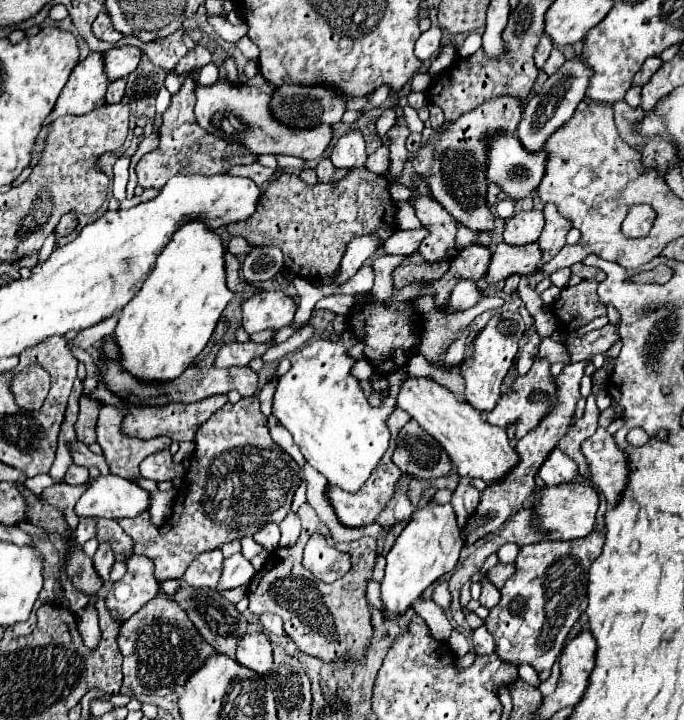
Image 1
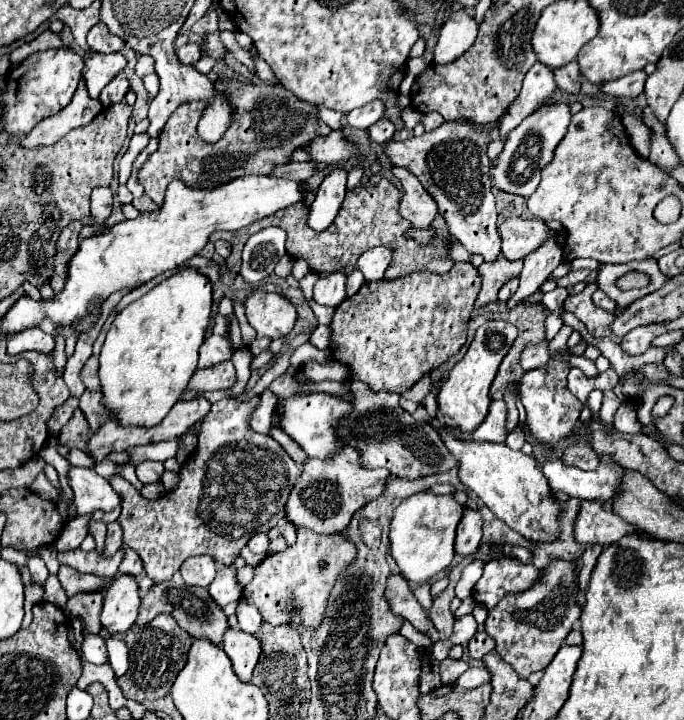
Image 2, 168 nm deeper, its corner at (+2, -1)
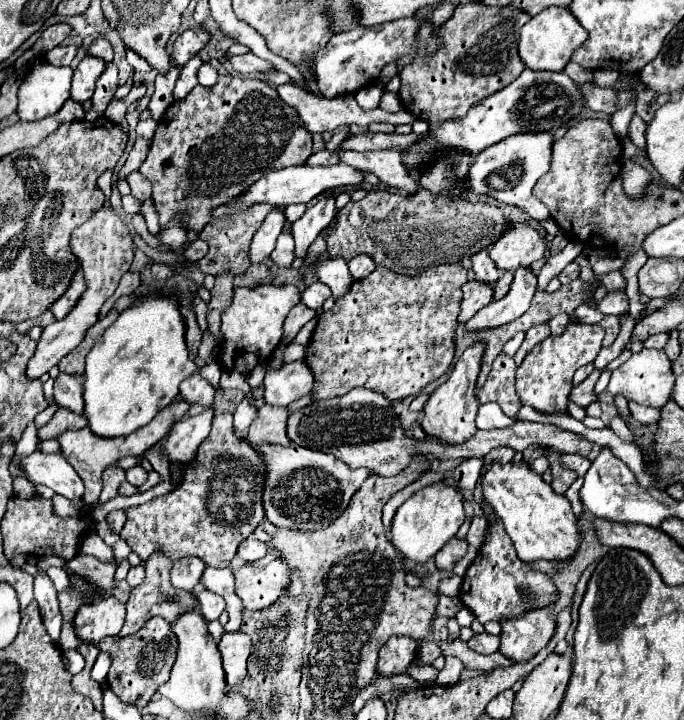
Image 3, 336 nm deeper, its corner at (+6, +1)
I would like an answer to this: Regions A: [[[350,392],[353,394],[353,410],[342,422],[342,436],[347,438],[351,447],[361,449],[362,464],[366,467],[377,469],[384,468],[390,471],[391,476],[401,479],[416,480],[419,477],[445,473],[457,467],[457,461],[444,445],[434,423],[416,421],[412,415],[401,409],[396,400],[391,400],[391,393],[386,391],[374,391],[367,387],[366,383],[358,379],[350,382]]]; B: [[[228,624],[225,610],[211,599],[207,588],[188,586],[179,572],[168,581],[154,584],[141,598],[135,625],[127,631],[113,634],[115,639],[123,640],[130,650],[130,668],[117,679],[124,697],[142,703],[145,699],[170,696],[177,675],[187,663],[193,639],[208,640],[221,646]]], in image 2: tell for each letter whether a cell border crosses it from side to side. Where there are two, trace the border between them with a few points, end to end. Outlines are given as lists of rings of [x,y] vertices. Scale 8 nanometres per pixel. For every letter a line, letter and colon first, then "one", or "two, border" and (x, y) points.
A: one
B: two, border (135, 624), (146, 624), (161, 612), (168, 613), (193, 638)

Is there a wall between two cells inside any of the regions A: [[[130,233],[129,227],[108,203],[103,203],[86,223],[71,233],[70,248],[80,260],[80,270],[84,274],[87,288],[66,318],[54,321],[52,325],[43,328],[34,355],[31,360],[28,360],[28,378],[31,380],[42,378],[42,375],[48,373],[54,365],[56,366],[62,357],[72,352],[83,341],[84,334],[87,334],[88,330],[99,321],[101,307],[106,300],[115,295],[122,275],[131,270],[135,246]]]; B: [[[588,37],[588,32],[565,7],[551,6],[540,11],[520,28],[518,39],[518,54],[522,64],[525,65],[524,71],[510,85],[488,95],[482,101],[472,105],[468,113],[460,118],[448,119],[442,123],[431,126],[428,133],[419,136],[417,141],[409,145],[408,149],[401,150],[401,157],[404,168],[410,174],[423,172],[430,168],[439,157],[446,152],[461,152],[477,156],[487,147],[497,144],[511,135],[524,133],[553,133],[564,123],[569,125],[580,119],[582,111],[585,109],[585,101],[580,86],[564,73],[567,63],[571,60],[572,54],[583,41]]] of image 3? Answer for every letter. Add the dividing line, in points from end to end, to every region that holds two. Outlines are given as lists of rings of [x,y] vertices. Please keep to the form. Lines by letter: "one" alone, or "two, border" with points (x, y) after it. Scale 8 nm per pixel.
A: one
B: two, border (525, 68), (527, 67), (531, 70), (563, 71)

